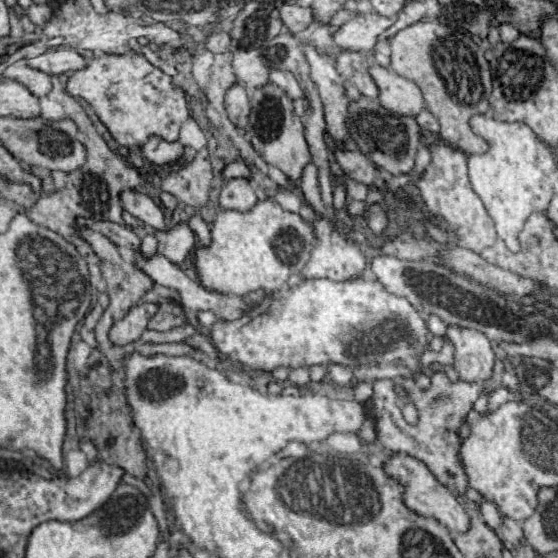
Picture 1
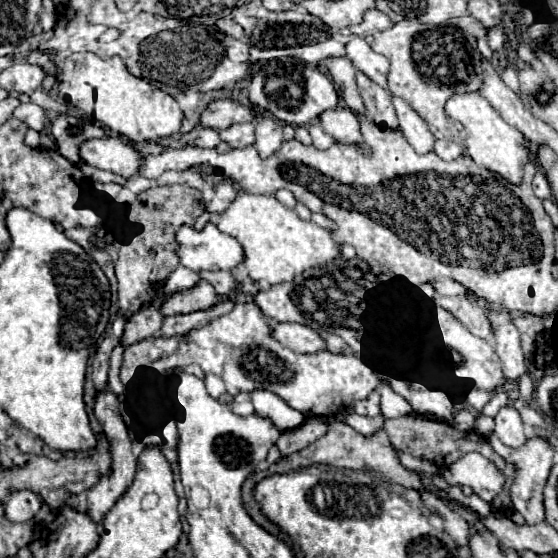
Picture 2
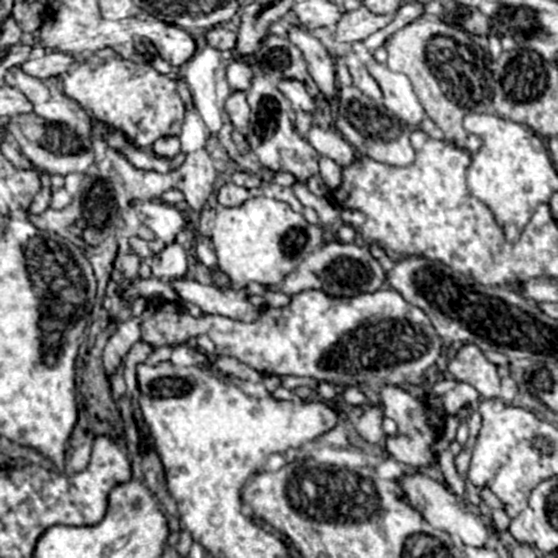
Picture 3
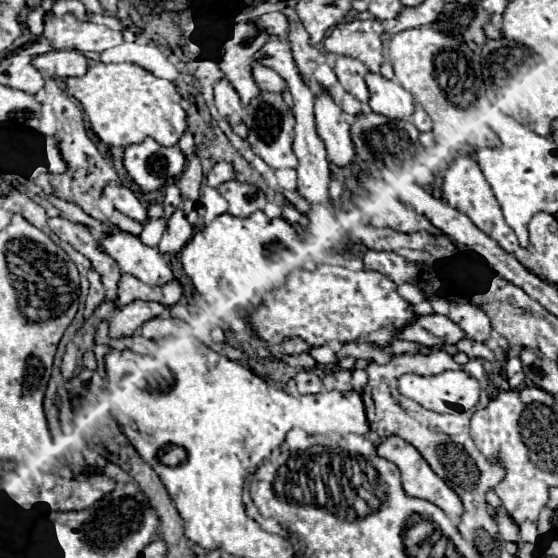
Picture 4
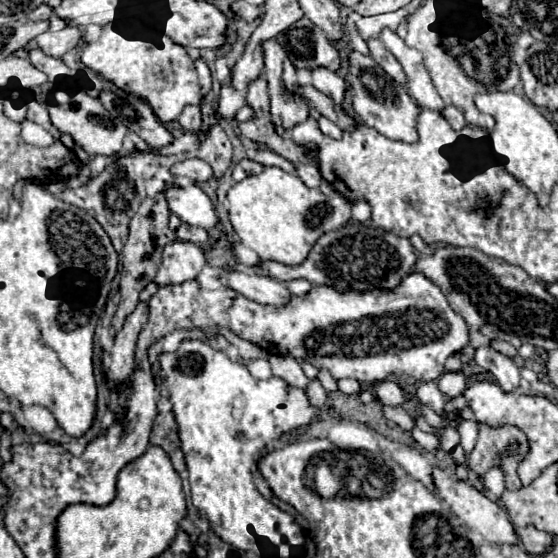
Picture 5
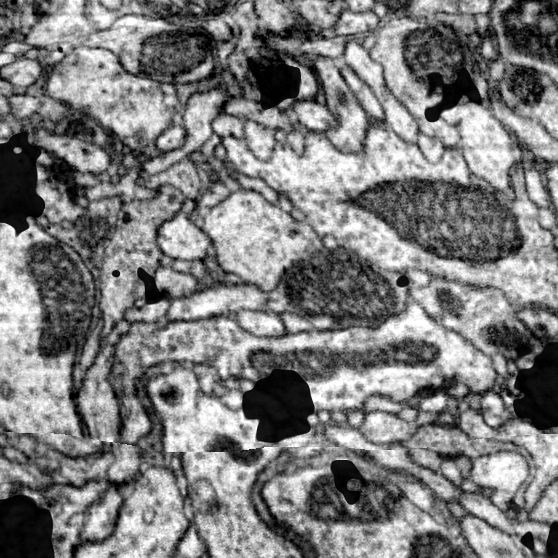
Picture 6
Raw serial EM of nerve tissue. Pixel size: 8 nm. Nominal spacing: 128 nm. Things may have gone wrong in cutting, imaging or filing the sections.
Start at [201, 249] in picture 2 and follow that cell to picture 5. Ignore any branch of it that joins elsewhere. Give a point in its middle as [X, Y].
[192, 204]

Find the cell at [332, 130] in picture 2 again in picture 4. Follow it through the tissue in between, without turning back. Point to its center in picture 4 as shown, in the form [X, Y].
[267, 81]

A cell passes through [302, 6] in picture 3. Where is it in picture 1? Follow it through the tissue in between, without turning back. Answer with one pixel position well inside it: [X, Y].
[294, 17]

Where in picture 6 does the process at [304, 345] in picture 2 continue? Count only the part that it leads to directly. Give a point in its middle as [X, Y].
[258, 323]

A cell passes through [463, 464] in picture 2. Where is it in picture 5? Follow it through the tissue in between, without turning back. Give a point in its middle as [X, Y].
[494, 479]

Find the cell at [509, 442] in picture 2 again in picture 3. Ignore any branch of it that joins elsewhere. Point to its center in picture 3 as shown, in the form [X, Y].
[470, 367]

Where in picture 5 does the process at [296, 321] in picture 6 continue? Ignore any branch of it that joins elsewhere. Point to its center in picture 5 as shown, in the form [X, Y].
[298, 289]

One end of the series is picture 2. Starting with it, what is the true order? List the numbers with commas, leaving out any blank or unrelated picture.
2, 6, 5, 3, 1, 4

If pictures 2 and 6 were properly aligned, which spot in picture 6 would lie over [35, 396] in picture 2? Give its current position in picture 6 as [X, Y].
[25, 395]

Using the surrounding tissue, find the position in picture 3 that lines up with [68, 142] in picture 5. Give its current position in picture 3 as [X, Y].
[50, 171]

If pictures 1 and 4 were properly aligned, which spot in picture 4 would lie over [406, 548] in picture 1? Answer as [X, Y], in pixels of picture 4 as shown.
[412, 543]

